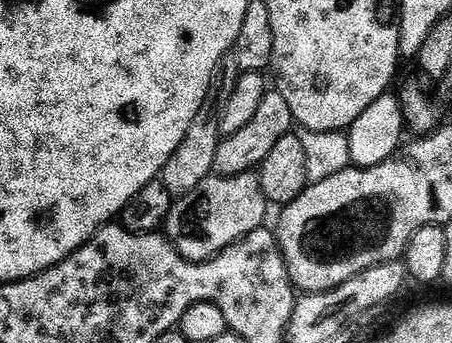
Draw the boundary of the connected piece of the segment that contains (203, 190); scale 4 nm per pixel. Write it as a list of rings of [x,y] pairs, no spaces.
[[[256,173],[234,178],[210,176],[195,188],[195,192],[174,201],[167,223],[167,237],[187,261],[207,262],[251,232],[262,229],[266,225],[265,210],[267,203]]]

